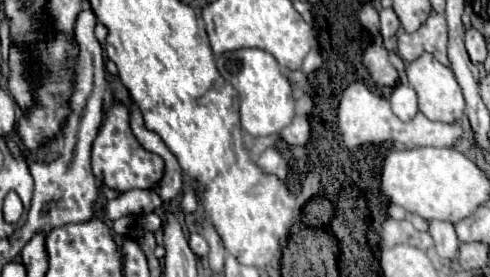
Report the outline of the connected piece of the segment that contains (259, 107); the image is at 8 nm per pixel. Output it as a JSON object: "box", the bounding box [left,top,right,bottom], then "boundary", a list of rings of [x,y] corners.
{"box":[218,48,294,136],"boundary":[[[242,48],[234,52],[224,52],[218,60],[220,74],[238,90],[240,94],[240,120],[242,130],[250,136],[270,136],[278,134],[284,126],[290,124],[294,116],[294,98],[292,88],[282,74],[274,56],[258,48]]]}

